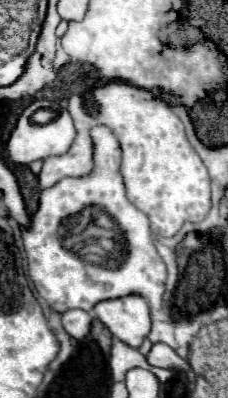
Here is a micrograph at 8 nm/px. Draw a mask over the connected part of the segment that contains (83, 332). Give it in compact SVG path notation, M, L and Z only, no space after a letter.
M68 309L66 313L62 313L62 325L64 325L66 333L72 335L74 339L78 339L78 341L88 335L90 323L92 323L92 315L88 311Z

